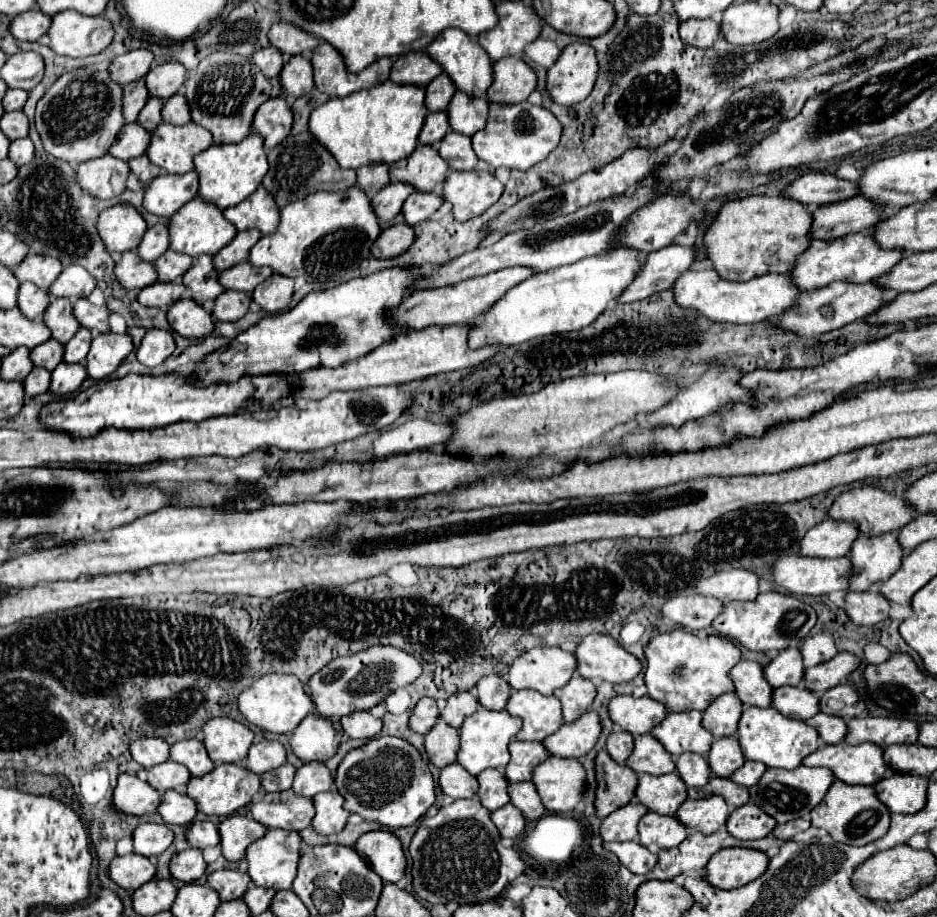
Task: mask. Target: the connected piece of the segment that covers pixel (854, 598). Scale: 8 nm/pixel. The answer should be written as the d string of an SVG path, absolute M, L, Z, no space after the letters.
M847 593L843 609L855 625L875 625L889 617L889 601L879 593Z

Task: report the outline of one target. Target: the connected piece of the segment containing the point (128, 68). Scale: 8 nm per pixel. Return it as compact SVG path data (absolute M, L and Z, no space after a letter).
M135 49L135 51L129 51L125 55L115 57L111 67L109 67L109 75L111 75L113 83L127 85L131 81L143 79L147 75L151 63L153 63L153 53L151 51Z

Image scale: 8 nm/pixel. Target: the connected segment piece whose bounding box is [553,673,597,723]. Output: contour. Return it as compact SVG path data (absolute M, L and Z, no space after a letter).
M575 673L565 687L561 687L553 693L563 705L563 721L571 723L571 721L579 719L593 703L595 693L597 693L595 685L589 679L583 679L581 675Z

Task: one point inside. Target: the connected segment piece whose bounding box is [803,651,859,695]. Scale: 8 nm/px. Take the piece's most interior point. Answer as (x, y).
(818, 679)

